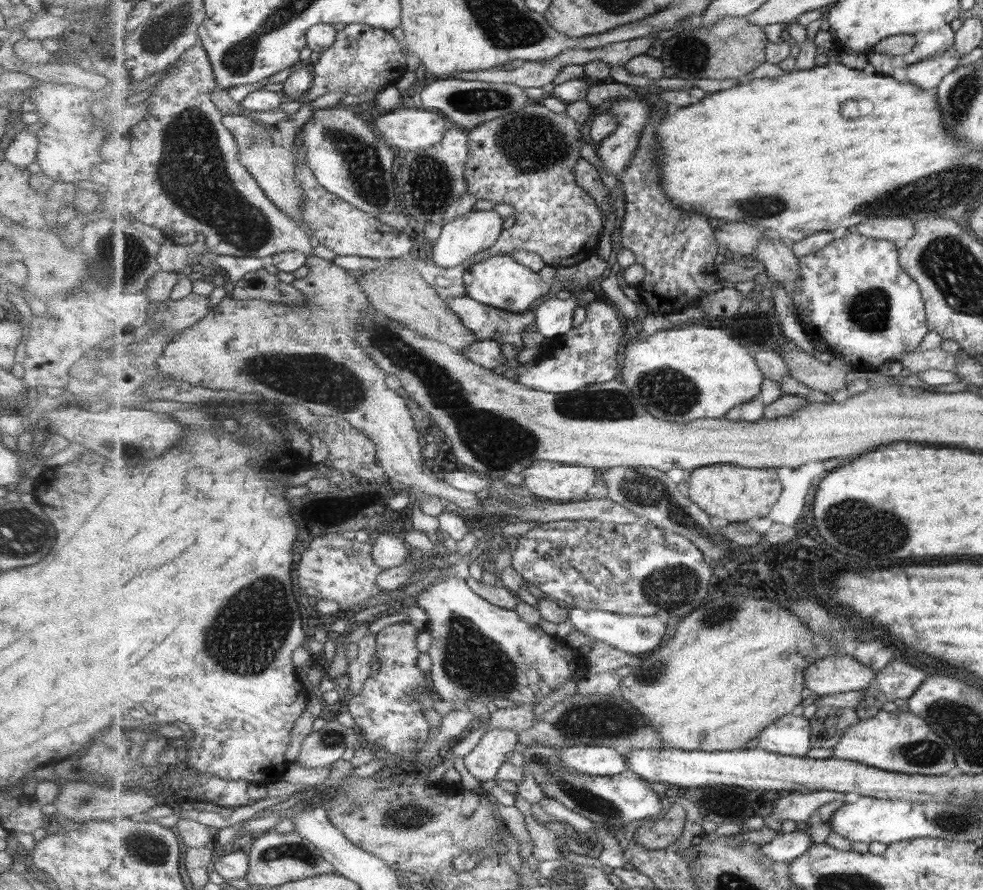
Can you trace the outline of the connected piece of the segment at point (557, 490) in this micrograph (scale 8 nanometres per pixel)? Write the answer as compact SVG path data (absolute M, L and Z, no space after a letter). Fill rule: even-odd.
M549 460L536 461L527 468L521 476L524 479L522 485L532 491L539 500L583 500L589 498L587 492L595 486L597 482L597 473L599 470L582 465L567 465L553 463Z

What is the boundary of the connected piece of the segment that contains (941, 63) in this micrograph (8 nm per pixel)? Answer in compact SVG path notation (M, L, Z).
M953 46L943 55L907 67L907 78L927 92L937 92L943 79L958 68L957 64L961 58L959 51Z

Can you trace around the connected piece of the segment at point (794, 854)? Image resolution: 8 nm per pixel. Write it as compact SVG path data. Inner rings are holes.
M805 826L789 828L778 834L772 841L765 843L762 853L777 862L792 863L813 846L813 838L809 837Z

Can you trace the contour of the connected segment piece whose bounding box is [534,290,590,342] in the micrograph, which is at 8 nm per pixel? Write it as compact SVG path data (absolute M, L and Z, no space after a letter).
M577 290L572 292L568 299L561 300L553 297L541 303L535 311L535 324L537 330L549 342L550 339L559 335L573 333L573 314L578 305L590 296L590 291Z

